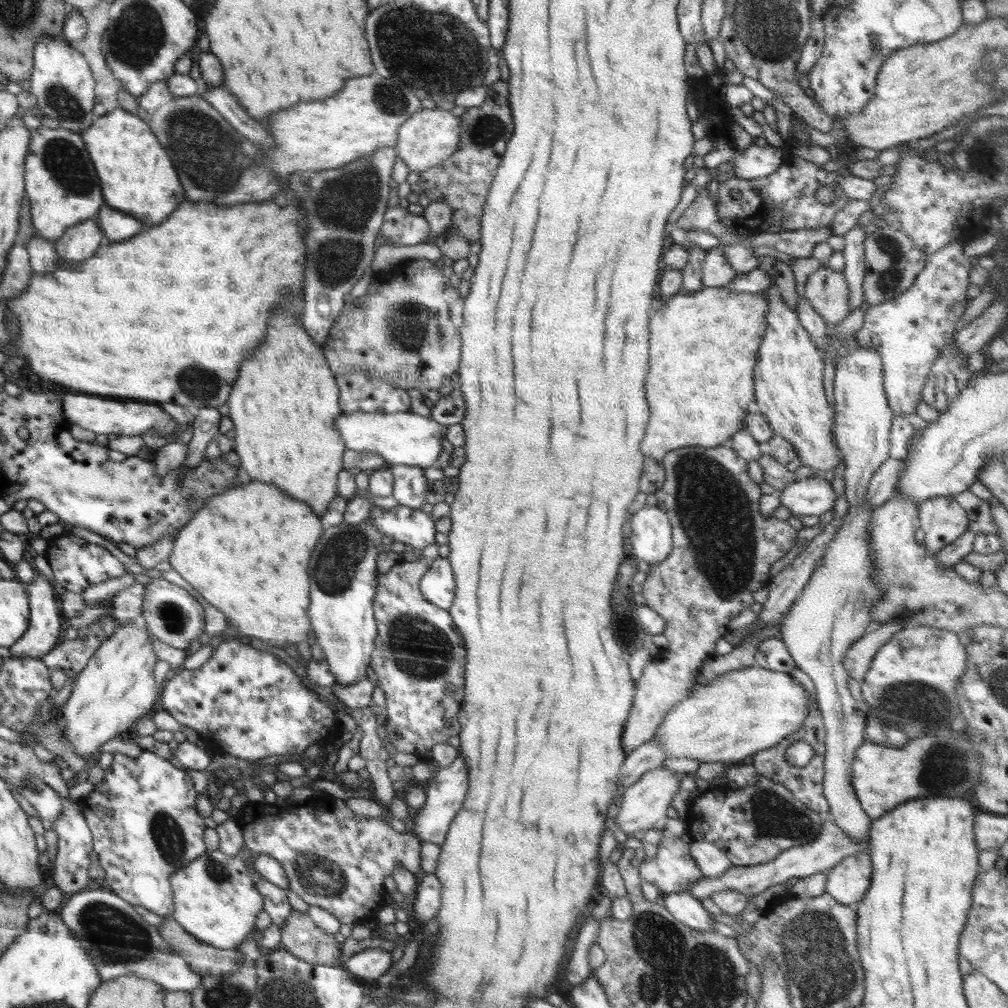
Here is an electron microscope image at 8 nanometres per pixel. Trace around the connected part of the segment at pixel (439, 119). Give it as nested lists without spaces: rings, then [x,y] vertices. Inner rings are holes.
[[[439,108],[422,109],[406,119],[406,122],[400,126],[394,147],[397,156],[404,161],[410,172],[419,174],[442,165],[444,160],[451,158],[457,151],[459,128],[460,118],[451,111]]]

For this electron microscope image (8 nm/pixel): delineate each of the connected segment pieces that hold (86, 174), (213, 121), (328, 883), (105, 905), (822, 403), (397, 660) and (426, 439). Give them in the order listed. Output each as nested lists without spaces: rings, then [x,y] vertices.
[[[40,126],[31,132],[31,146],[26,162],[25,189],[30,202],[30,218],[35,234],[48,240],[57,240],[64,236],[74,225],[80,225],[84,220],[94,217],[102,206],[102,190],[100,180],[94,172],[93,160],[89,158],[88,148],[80,133],[64,129],[50,129]]]
[[[154,81],[148,85],[146,93],[136,97],[136,100],[138,109],[135,114],[150,127],[175,166],[182,188],[186,190],[184,203],[213,203],[220,194],[232,190],[250,166],[236,130],[199,94],[177,98],[168,91],[167,81]]]
[[[265,802],[264,807],[259,806],[257,809],[253,809],[240,817],[238,821],[242,828],[246,850],[250,852],[250,858],[244,859],[243,862],[254,886],[262,896],[264,911],[271,918],[272,923],[278,926],[282,926],[282,923],[286,921],[292,908],[286,896],[286,889],[266,880],[254,866],[252,867],[252,862],[254,863],[254,858],[258,854],[266,854],[280,862],[288,877],[288,889],[296,893],[306,904],[328,910],[330,914],[338,918],[341,924],[376,920],[377,912],[387,904],[384,879],[388,875],[392,876],[396,865],[402,865],[413,873],[421,872],[421,840],[412,831],[397,832],[381,818],[364,818],[364,816],[354,814],[346,804],[342,806],[338,804],[338,810],[318,812],[318,804],[298,808],[295,804],[281,805]]]
[[[110,888],[84,889],[69,895],[58,913],[93,959],[101,983],[134,973],[158,983],[167,991],[190,993],[202,981],[202,975],[192,970],[188,961],[172,952],[159,936],[157,927],[144,920],[133,905],[119,898]]]
[[[776,285],[759,292],[766,298],[768,311],[766,311],[766,333],[758,347],[758,359],[754,365],[754,398],[753,409],[761,413],[769,422],[774,435],[784,437],[790,441],[798,453],[802,465],[810,466],[823,476],[827,470],[836,468],[842,460],[839,450],[832,443],[830,428],[834,425],[835,409],[828,402],[824,390],[824,362],[822,352],[814,345],[808,331],[800,324],[797,312],[790,309],[782,301],[780,290]]]
[[[415,556],[403,558],[388,570],[388,576],[378,572],[378,587],[372,599],[377,636],[369,666],[378,677],[377,687],[385,693],[388,714],[384,725],[386,742],[391,742],[398,754],[413,754],[422,762],[431,760],[431,751],[436,744],[447,742],[452,736],[460,734],[458,712],[465,698],[464,666],[467,663],[464,638],[454,624],[452,615],[427,601],[420,591],[420,579],[428,572],[432,561],[424,556],[422,560]]]
[[[412,411],[398,414],[354,413],[340,414],[334,419],[334,428],[344,440],[347,453],[355,457],[360,453],[374,452],[382,456],[391,465],[433,466],[442,451],[444,426],[426,416],[419,416]]]

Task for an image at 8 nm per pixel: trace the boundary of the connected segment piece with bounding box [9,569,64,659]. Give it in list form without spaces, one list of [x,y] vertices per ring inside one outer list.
[[[34,569],[34,579],[26,587],[26,590],[30,593],[30,606],[33,607],[32,625],[20,640],[9,648],[9,658],[30,656],[31,658],[41,659],[45,655],[47,656],[61,641],[64,631],[64,617],[60,608],[60,599],[56,597],[52,581],[42,574],[40,570]]]

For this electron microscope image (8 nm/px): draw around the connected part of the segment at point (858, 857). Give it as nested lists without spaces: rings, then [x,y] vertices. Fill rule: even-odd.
[[[866,851],[846,856],[838,865],[826,871],[825,894],[838,905],[854,906],[868,891],[872,880],[872,862]]]

